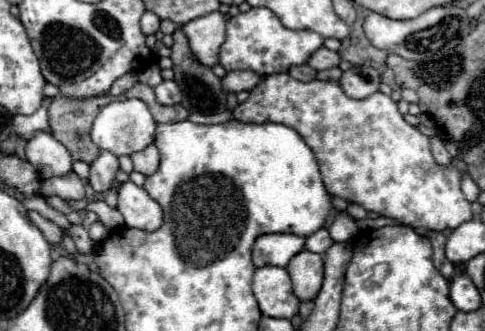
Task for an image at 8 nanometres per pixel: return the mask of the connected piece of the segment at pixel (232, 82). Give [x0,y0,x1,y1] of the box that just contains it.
[221,71,261,93]

